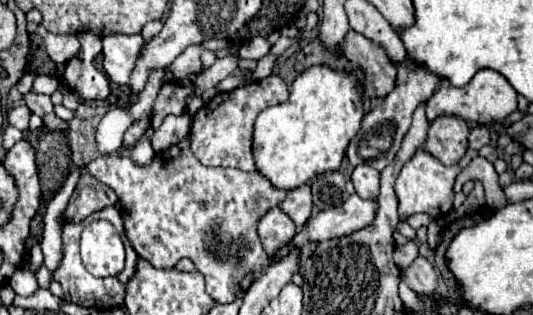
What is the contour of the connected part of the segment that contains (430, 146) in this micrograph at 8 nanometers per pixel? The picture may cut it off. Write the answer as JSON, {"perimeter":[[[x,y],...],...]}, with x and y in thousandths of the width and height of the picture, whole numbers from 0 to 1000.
{"perimeter":[[[824,368],[812,381],[805,406],[797,476],[820,508],[827,508],[835,527],[846,527],[872,495],[880,470],[876,432],[880,400],[869,375]]]}

